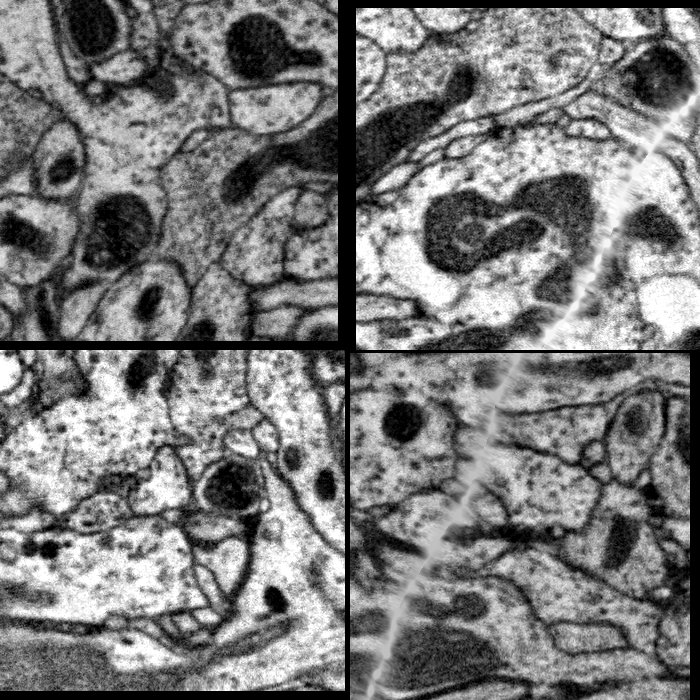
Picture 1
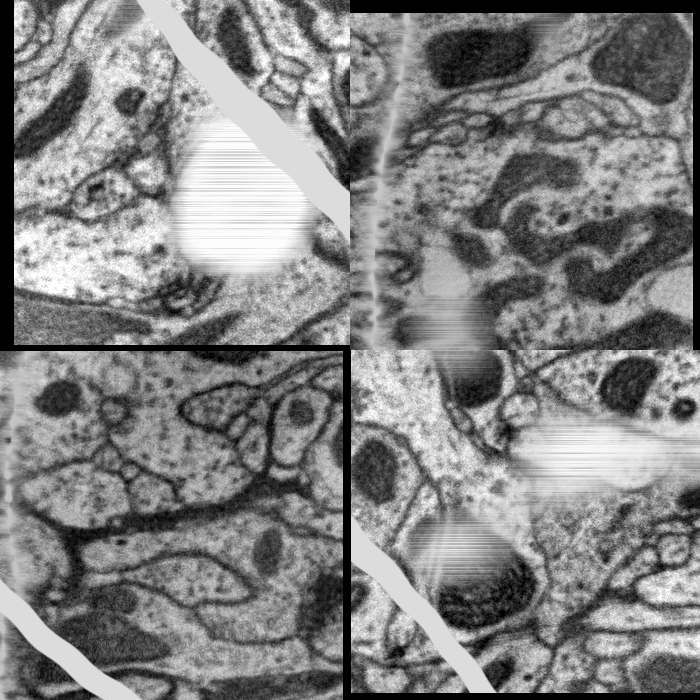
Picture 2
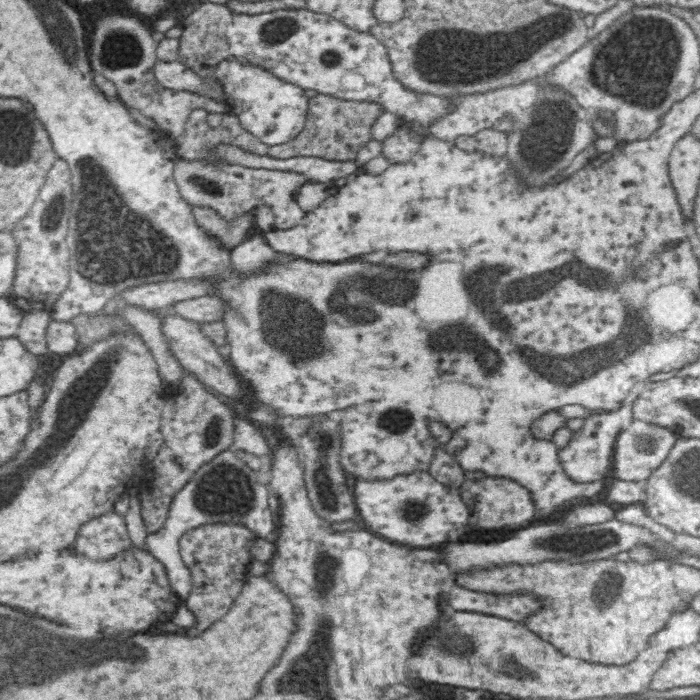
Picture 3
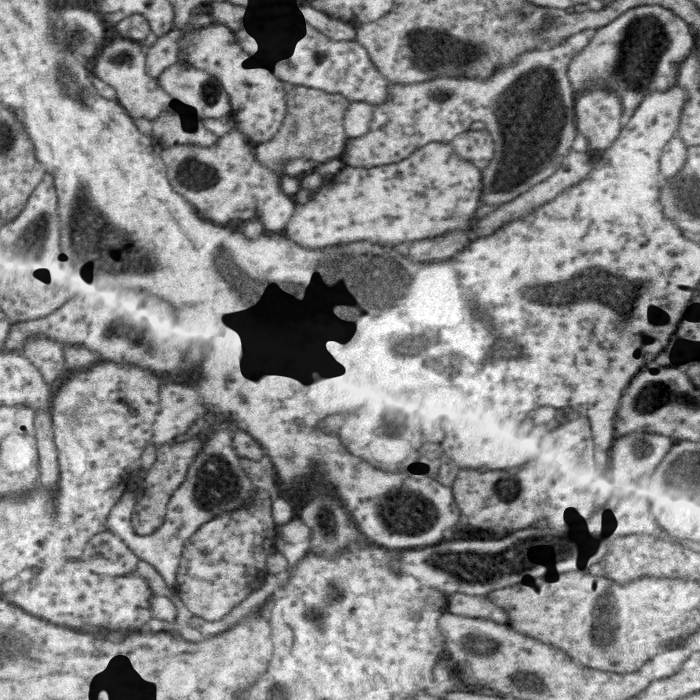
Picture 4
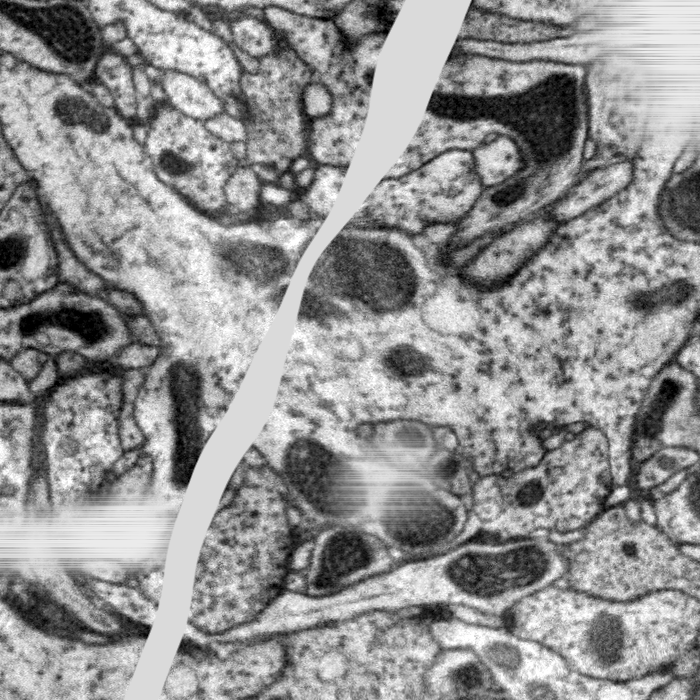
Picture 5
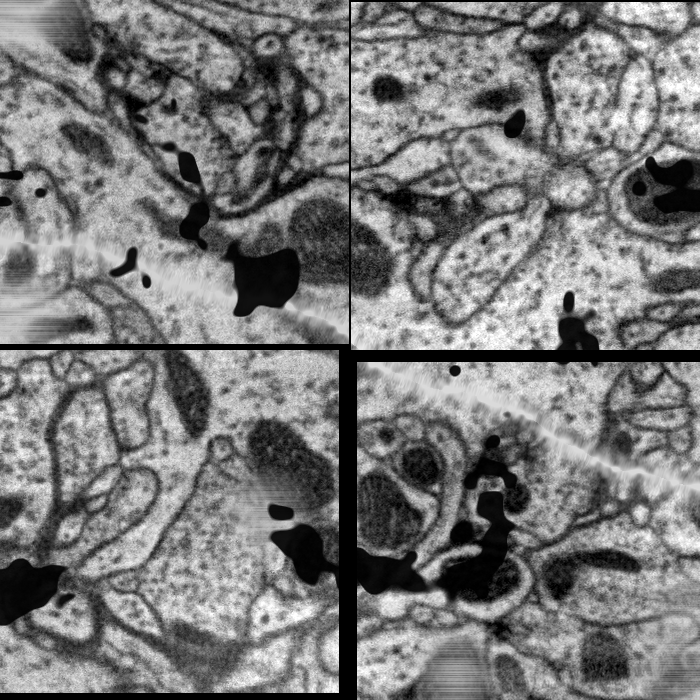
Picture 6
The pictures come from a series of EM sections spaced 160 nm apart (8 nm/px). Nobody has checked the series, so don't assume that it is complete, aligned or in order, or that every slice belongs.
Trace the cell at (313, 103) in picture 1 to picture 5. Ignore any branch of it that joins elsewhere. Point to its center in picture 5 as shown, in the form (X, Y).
(166, 40)

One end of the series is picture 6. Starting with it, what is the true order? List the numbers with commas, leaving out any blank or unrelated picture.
6, 5, 4, 3, 2, 1

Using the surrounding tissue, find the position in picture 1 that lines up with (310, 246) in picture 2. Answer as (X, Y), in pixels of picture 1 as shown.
(302, 576)

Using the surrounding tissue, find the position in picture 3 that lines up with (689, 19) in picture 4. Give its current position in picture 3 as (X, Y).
(695, 21)

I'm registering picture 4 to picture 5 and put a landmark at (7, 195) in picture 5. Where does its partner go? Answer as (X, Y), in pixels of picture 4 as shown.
(16, 199)

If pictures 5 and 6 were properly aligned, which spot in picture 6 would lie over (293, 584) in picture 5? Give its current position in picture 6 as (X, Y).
(272, 572)

